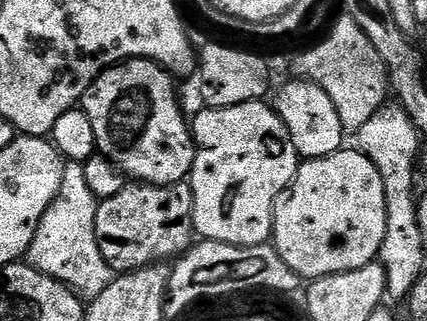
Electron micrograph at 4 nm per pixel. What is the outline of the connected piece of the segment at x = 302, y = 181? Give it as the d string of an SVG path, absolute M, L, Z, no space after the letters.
M342 148L331 156L311 158L298 165L293 183L273 209L271 242L287 268L293 269L302 280L312 280L339 272L351 272L374 261L380 255L386 228L383 180L375 164L371 164L371 160L356 148Z

